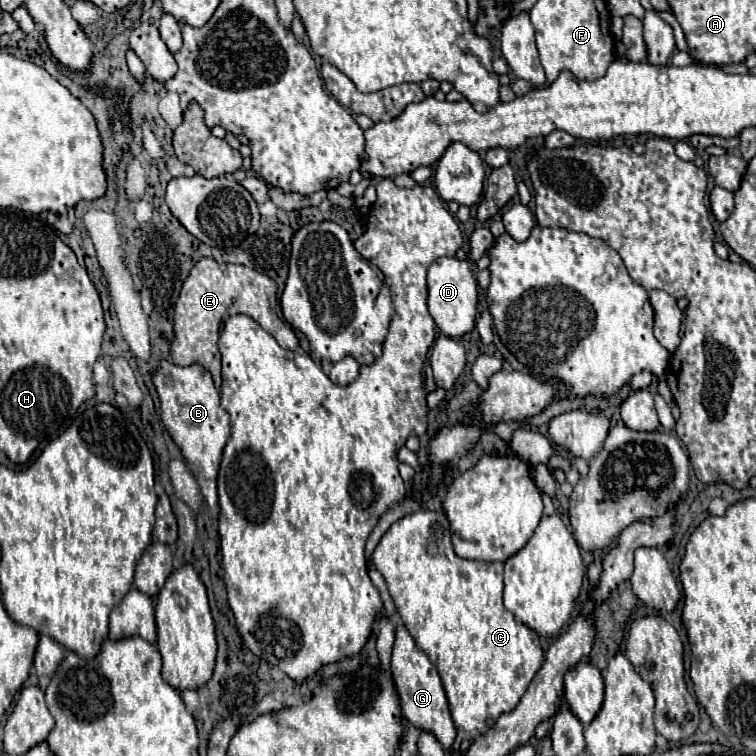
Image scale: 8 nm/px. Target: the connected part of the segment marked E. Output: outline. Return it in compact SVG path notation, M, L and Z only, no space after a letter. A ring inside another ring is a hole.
M200 259L188 279L182 285L180 297L174 307L174 341L170 347L172 361L180 367L186 365L202 365L212 373L216 389L220 389L220 351L218 351L218 335L220 325L236 313L250 315L256 323L260 323L276 341L280 347L296 349L298 339L292 331L292 327L284 321L278 307L278 285L268 275L262 275L250 267L244 265L220 265L214 259Z

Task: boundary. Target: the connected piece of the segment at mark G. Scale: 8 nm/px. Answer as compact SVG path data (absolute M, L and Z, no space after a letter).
M400 625L396 627L396 641L394 641L394 651L392 651L392 675L396 679L396 689L400 695L400 705L402 713L412 723L414 727L432 733L448 751L448 745L454 743L456 739L456 725L452 721L448 701L446 701L446 691L442 687L440 675L436 667L430 663L428 655L422 653L416 645L414 639L408 635L408 631Z

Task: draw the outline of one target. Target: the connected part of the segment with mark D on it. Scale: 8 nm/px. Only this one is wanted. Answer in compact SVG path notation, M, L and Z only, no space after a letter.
M442 257L428 267L428 309L434 323L444 335L460 339L470 333L476 321L476 305L478 283L468 261L458 261L456 257Z

